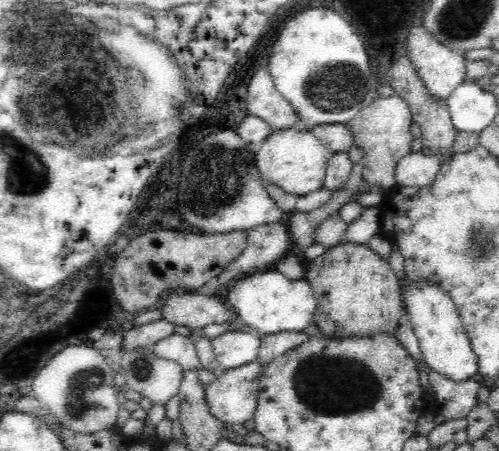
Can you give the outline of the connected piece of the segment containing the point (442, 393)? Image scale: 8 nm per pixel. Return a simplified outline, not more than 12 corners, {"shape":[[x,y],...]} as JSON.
{"shape":[[431,368],[438,414],[457,420],[477,406],[481,383],[455,382]]}

